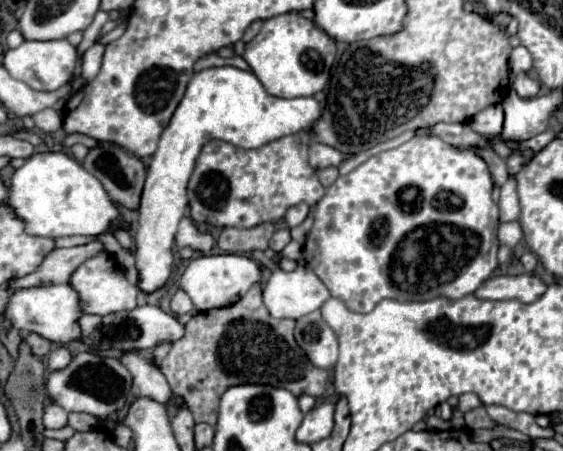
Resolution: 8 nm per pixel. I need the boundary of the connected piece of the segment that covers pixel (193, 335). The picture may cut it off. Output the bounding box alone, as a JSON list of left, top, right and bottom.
[160,282,328,426]

